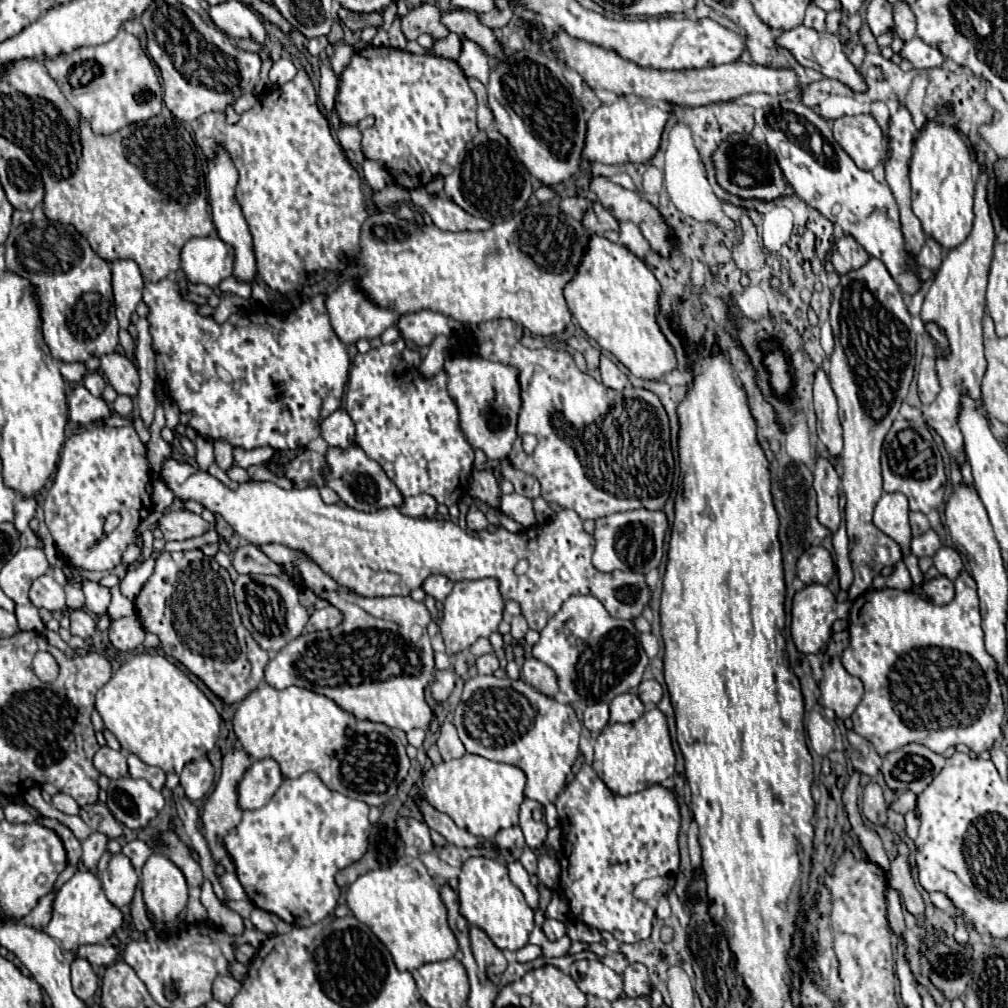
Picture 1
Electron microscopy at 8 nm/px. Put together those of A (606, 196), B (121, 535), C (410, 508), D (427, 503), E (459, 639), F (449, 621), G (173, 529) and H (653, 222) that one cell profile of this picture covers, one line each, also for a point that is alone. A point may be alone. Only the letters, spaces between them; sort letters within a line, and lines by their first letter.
A H
B
C D
E F
G

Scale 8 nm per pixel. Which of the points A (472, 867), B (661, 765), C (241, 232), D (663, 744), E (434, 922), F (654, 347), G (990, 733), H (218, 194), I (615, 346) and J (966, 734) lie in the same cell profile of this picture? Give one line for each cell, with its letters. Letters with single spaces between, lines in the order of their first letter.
A
B D
C H
E
F I
G J

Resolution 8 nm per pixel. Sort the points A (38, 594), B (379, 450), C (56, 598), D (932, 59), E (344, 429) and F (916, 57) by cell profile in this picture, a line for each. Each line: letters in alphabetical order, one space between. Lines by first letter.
A C
B
D F
E

